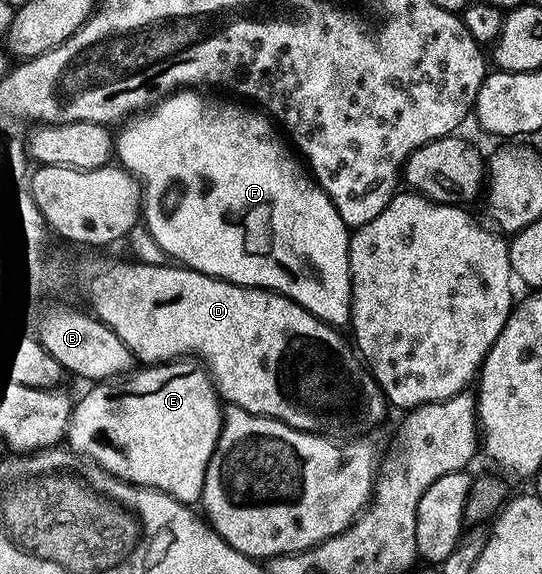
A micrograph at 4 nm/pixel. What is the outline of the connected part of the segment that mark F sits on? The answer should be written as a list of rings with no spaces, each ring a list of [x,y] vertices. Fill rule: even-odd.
[[[177,91],[171,93],[169,97],[159,101],[151,109],[141,111],[131,119],[125,120],[122,125],[124,130],[115,134],[114,153],[118,161],[120,157],[119,164],[127,169],[142,186],[143,224],[150,231],[150,235],[154,235],[158,247],[162,247],[162,251],[169,258],[175,259],[183,266],[197,269],[211,277],[220,277],[235,285],[281,293],[284,297],[289,297],[291,301],[301,305],[306,311],[313,313],[318,319],[322,319],[326,324],[337,327],[347,326],[352,319],[352,276],[348,262],[350,229],[338,215],[336,204],[324,192],[324,188],[316,184],[309,170],[298,160],[289,142],[278,132],[271,116],[265,115],[259,108],[237,103],[235,100],[232,100],[233,102],[211,101],[210,98],[203,97],[200,93],[203,92]]]

